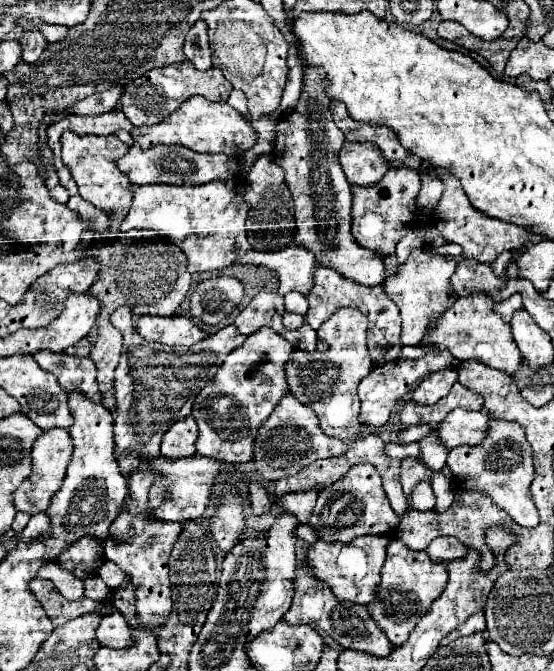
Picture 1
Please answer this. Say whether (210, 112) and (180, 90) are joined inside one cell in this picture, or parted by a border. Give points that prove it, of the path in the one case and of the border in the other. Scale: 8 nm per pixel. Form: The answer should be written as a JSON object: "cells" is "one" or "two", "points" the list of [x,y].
{"cells":"two","points":[[151,127],[164,121],[192,96],[203,96],[206,100],[212,102],[227,102]]}

